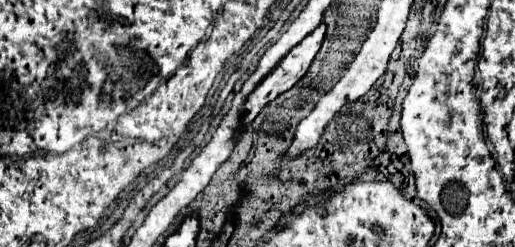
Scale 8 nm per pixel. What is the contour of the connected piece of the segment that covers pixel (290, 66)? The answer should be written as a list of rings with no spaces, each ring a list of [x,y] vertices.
[[[322,22],[300,44],[296,44],[284,56],[284,60],[256,86],[256,90],[248,96],[244,104],[244,118],[242,118],[244,124],[252,122],[268,102],[272,102],[278,94],[290,90],[308,72],[314,56],[322,46],[324,34],[326,34],[326,24]]]

